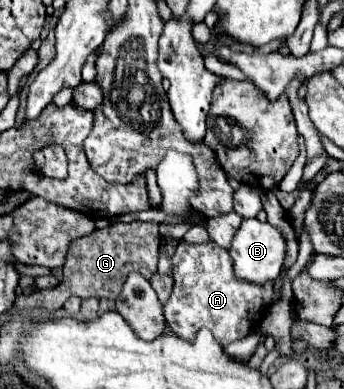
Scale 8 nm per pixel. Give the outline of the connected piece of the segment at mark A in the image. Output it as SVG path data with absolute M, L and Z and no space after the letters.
M180 241L172 257L172 277L174 289L164 305L164 315L170 329L182 339L194 339L202 327L208 327L222 345L244 339L258 325L256 315L268 311L274 297L274 281L256 285L238 279L228 251L214 241L204 245Z

